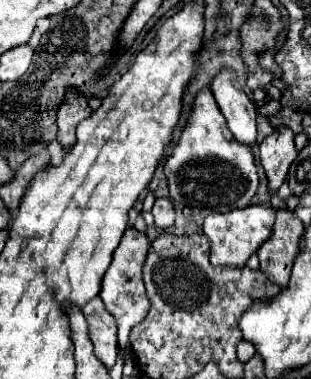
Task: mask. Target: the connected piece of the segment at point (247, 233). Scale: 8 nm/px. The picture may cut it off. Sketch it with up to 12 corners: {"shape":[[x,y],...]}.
{"shape":[[270,203],[204,219],[212,265],[244,267],[270,237]]}

